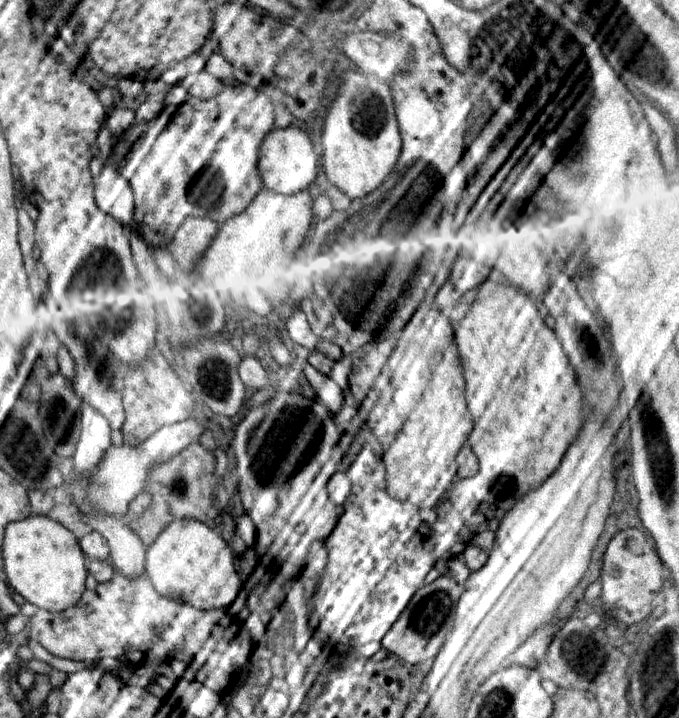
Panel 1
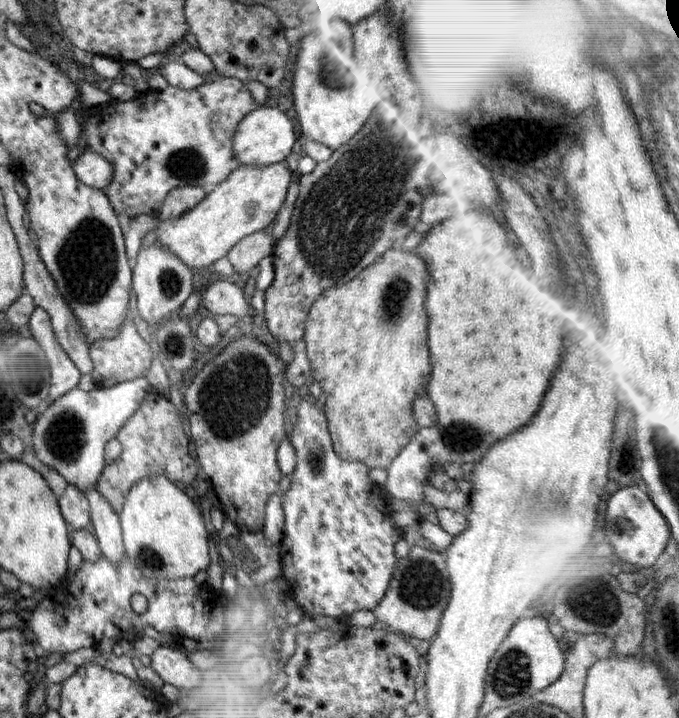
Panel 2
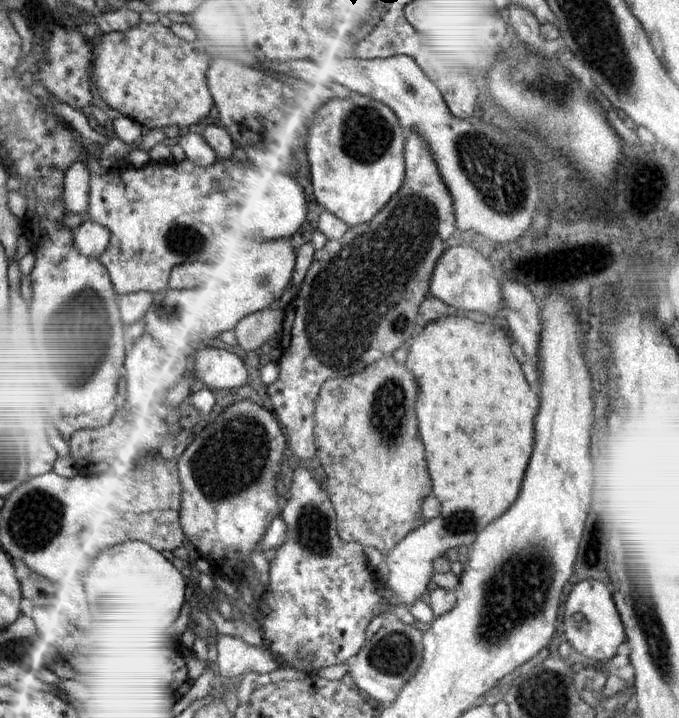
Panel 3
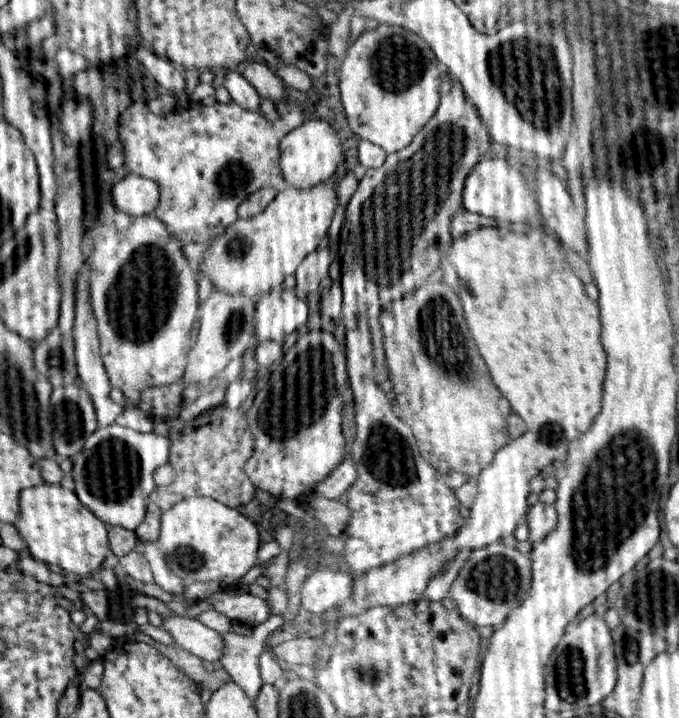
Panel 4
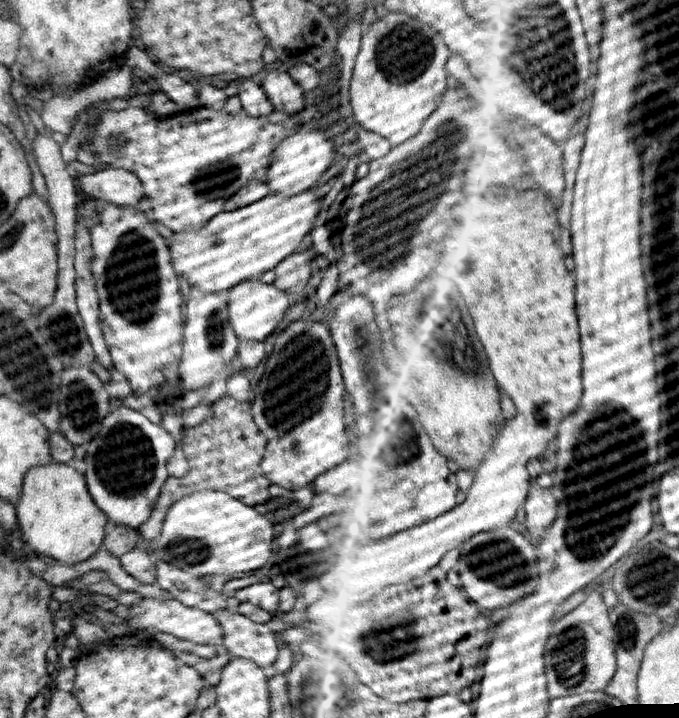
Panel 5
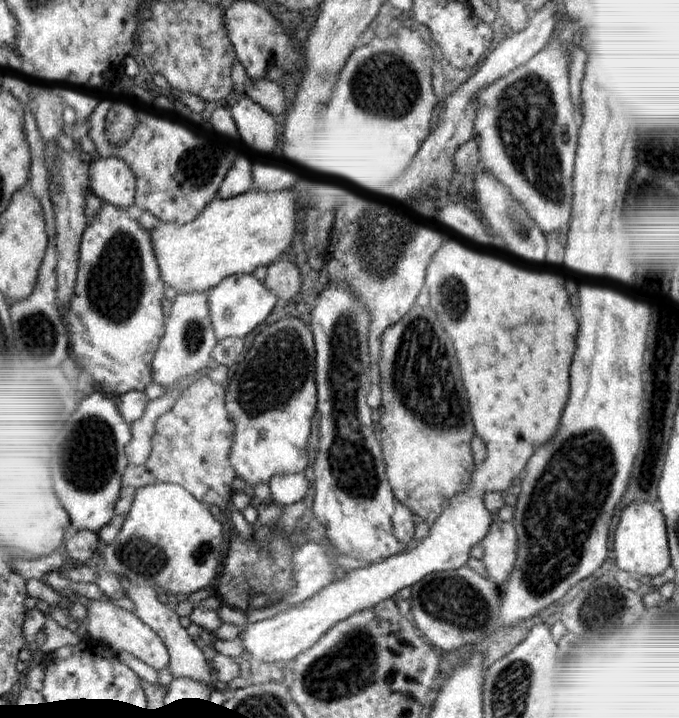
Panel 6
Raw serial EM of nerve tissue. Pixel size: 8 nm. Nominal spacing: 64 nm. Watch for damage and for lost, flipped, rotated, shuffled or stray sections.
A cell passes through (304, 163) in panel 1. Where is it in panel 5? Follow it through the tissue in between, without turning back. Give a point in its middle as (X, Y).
(301, 160)

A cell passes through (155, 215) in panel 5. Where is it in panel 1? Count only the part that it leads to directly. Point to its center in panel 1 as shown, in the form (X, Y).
(196, 158)

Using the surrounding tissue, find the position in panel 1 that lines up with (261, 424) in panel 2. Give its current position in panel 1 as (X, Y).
(309, 461)

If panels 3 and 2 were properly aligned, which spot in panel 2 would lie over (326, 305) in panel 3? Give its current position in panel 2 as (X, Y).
(317, 218)

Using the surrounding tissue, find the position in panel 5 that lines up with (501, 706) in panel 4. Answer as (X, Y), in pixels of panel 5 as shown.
(502, 688)

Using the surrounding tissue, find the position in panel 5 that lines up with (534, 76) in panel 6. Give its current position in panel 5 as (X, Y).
(543, 2)

